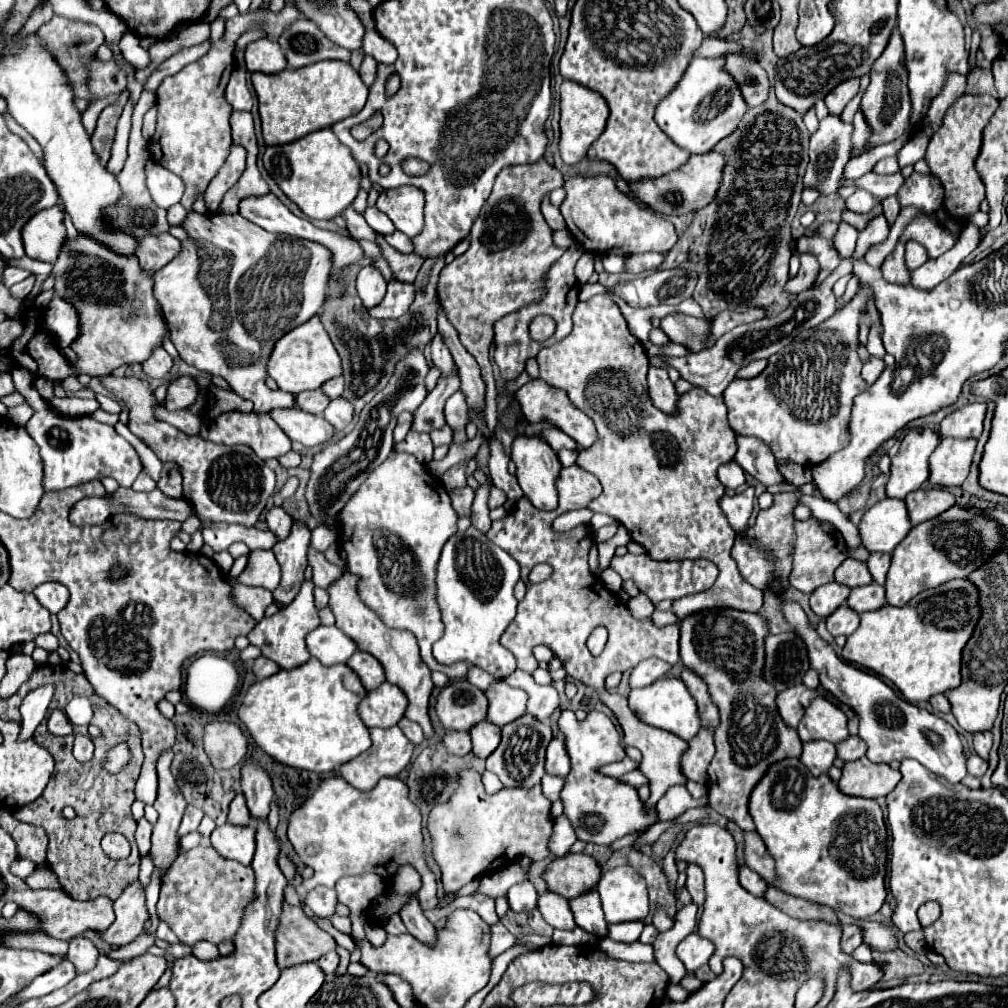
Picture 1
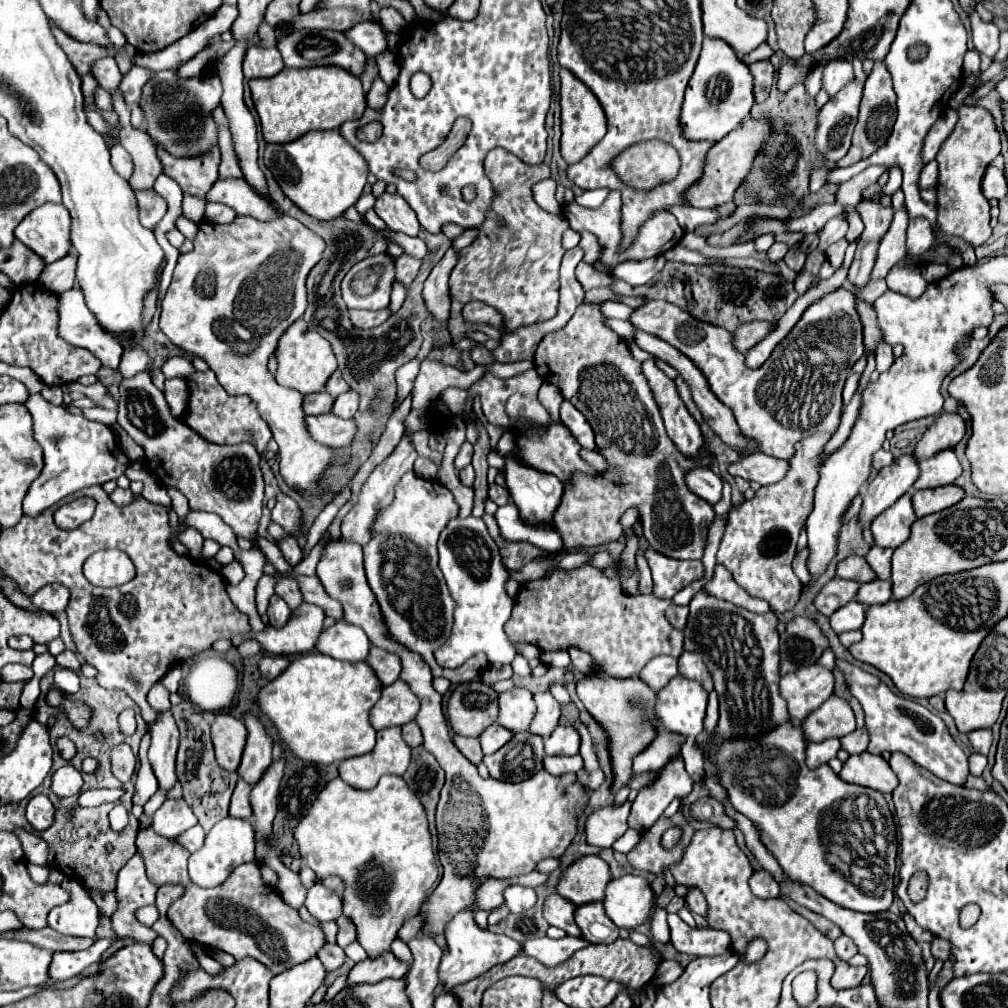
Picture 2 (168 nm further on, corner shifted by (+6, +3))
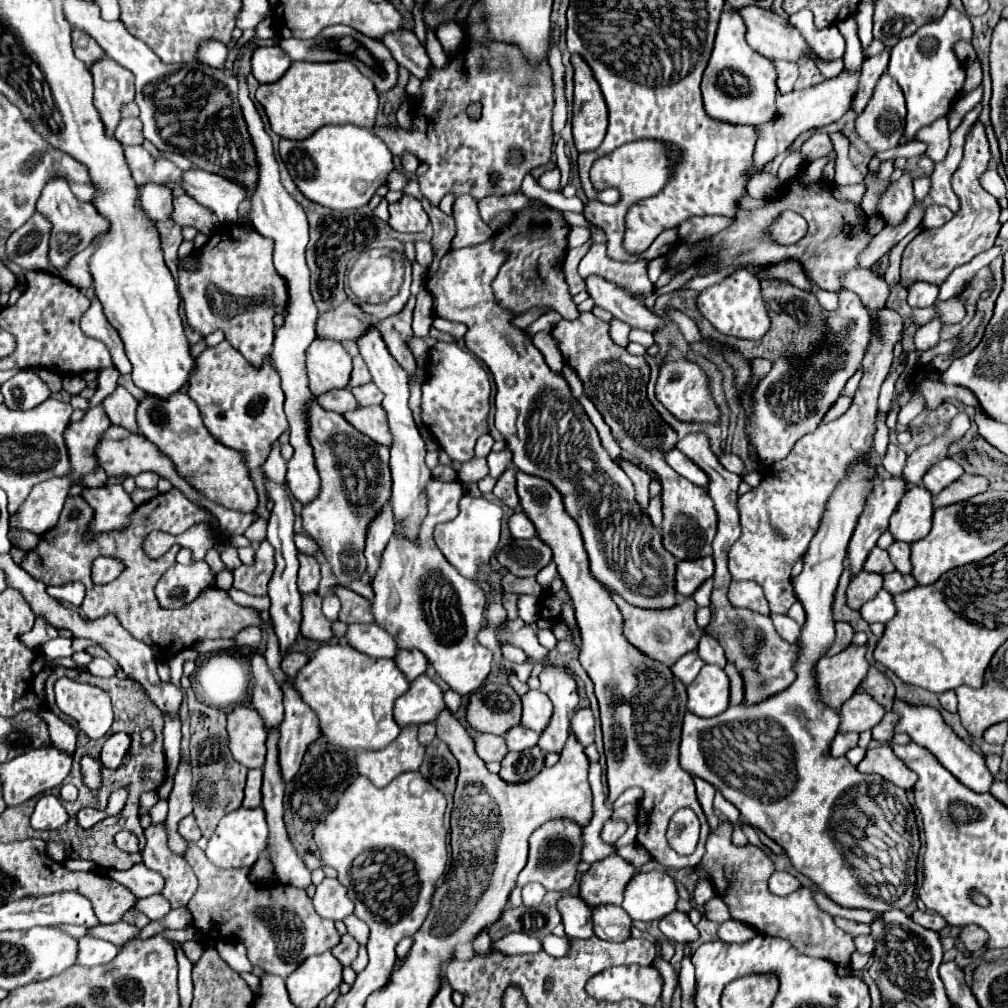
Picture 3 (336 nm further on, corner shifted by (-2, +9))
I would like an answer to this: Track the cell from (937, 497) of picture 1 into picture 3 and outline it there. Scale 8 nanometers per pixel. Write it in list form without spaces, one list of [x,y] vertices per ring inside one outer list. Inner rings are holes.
[[[963,475],[961,479],[957,479],[953,485],[945,487],[939,495],[933,497],[933,505],[935,507],[947,507],[959,501],[967,501],[973,495],[985,493],[989,489],[989,481],[981,475]]]

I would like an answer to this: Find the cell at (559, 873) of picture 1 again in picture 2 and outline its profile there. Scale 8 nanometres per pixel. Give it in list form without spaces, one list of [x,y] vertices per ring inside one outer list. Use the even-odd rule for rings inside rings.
[[[585,855],[561,871],[557,893],[575,905],[601,901],[609,879],[607,863],[597,855]]]

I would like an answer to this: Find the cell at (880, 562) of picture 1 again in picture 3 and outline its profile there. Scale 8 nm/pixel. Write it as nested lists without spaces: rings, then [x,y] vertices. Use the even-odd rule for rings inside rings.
[[[895,541],[889,549],[887,549],[893,565],[897,567],[899,573],[911,573],[913,565],[911,565],[911,547],[907,543]]]

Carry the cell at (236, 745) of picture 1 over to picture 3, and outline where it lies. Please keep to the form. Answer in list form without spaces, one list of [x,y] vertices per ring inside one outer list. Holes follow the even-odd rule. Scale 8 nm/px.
[[[245,705],[235,707],[227,715],[227,731],[229,731],[229,749],[235,761],[249,769],[263,767],[267,751],[265,749],[267,729],[259,713]]]

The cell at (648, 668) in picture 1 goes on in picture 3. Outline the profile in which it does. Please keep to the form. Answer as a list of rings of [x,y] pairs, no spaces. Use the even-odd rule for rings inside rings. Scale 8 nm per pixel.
[[[693,651],[693,653],[683,655],[681,661],[677,661],[677,663],[671,667],[671,671],[673,671],[673,675],[679,677],[685,685],[689,685],[689,683],[699,675],[699,671],[701,671],[703,665],[705,665],[705,663],[701,661],[701,657]]]

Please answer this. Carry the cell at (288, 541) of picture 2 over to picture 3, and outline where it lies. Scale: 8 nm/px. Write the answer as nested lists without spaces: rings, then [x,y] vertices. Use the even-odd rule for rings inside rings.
[[[299,553],[299,591],[301,595],[305,593],[317,593],[319,589],[319,581],[321,581],[321,571],[319,571],[319,563],[309,557],[309,555],[303,555]]]

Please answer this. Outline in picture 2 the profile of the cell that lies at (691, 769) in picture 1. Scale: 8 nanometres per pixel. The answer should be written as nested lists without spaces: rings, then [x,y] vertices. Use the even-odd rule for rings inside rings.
[[[709,693],[709,705],[707,705],[707,713],[705,713],[705,723],[703,729],[709,733],[717,727],[717,719],[719,719],[719,701],[717,701],[717,693]]]

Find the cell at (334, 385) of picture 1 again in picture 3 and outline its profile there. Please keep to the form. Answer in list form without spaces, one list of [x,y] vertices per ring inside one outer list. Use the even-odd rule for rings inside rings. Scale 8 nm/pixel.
[[[353,357],[353,373],[351,373],[351,381],[349,381],[349,389],[357,387],[357,385],[365,385],[369,383],[369,369],[365,365],[365,361],[361,357]]]

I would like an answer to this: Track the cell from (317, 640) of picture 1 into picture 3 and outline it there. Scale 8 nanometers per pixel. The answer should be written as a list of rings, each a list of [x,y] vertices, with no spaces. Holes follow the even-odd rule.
[[[375,623],[349,625],[345,639],[353,649],[357,649],[369,657],[377,657],[377,659],[379,657],[395,657],[399,651],[393,635],[389,635],[385,629],[381,629]]]

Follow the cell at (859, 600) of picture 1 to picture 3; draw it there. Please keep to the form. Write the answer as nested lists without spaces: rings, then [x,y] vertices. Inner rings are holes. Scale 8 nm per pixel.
[[[889,573],[885,575],[885,581],[883,581],[883,587],[889,591],[889,593],[903,593],[903,591],[909,591],[913,587],[917,587],[917,581],[911,577],[911,575],[903,575],[903,573]]]

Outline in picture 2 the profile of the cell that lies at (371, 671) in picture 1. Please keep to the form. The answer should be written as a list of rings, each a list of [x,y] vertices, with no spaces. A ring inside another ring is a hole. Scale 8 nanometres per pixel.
[[[371,647],[369,651],[369,659],[365,659],[365,663],[375,671],[377,679],[383,685],[391,685],[399,679],[399,671],[401,671],[401,661],[397,655],[383,651],[379,647]]]

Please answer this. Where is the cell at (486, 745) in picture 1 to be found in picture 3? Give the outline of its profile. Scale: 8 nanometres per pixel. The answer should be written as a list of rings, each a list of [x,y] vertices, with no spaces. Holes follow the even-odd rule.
[[[517,725],[515,729],[511,729],[511,731],[505,735],[505,741],[507,741],[509,751],[521,751],[521,749],[531,749],[531,747],[535,747],[537,741],[539,741],[539,735],[533,733],[531,729],[525,729],[523,725]]]

